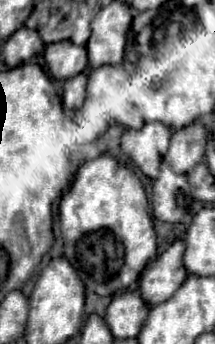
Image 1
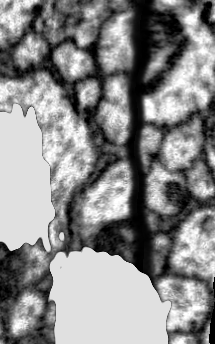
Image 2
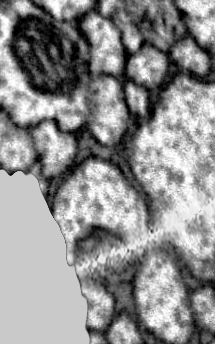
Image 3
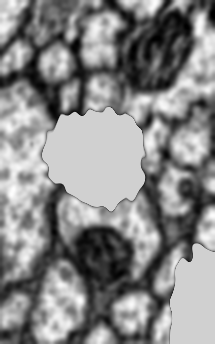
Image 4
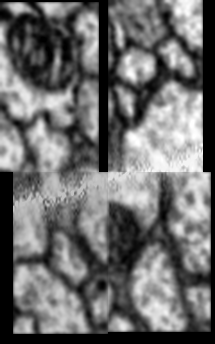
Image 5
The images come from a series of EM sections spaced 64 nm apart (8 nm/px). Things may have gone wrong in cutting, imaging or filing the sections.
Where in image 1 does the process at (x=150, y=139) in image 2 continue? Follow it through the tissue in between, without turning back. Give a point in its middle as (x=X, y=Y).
(x=146, y=149)

